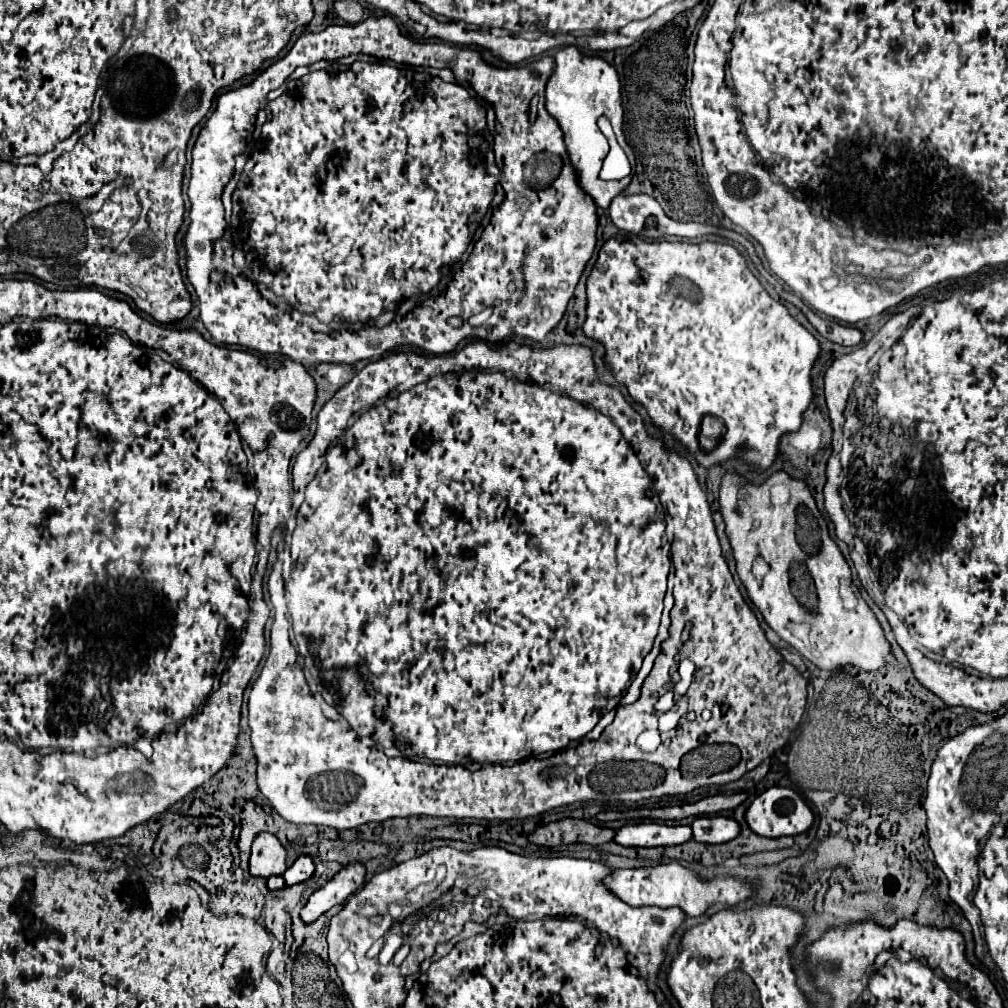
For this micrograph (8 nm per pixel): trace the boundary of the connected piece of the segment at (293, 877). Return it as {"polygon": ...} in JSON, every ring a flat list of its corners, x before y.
{"polygon":[[303,854,299,856,281,876,271,876,267,880,267,886,271,890,279,890,279,888,285,888,285,886,293,886,293,884,299,884,299,882,305,882,307,878,313,876,313,870,315,870,315,864,313,864,313,858]]}

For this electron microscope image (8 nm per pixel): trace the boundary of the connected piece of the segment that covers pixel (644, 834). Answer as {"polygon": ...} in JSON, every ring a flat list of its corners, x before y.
{"polygon":[[639,822,627,824,617,830,615,842,621,846,677,846,691,840,691,826,685,824,659,824]]}

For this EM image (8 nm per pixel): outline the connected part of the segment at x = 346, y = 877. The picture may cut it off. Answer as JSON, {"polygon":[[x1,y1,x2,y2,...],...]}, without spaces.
{"polygon":[[351,862,343,866,323,888,315,890,309,896,309,902,301,910,301,918,305,922,313,922,335,904,345,902,365,884,365,872,365,864,361,862]]}

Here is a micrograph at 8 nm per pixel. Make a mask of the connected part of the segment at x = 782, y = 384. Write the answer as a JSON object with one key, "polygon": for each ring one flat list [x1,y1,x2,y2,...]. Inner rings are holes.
{"polygon":[[623,234,609,238,601,246,587,278,587,318,583,332,587,338,603,344,609,372,629,390,629,396,637,404,647,408,653,426,679,440,699,466,711,470,735,458,739,446,745,444,745,464,757,472,765,472,781,454,781,436,803,424,803,412,813,400,811,370,821,354,821,346,793,318,793,308,785,308,780,297,773,300,749,272,751,266,755,267,745,246,709,242,710,239,712,236,706,235,691,242,645,242,641,238,629,240],[673,276,689,278,701,290,701,298,687,300,677,296,671,286],[704,416,723,420,726,427,717,448,709,454,699,445,699,420]]}

